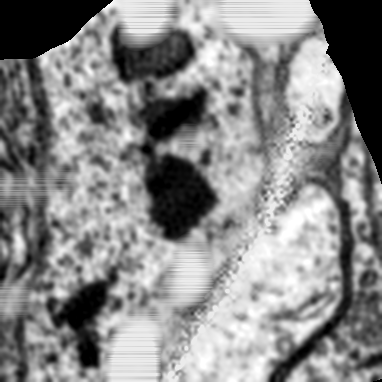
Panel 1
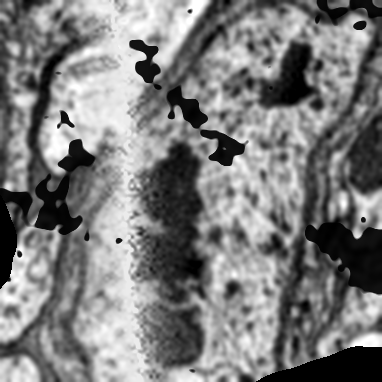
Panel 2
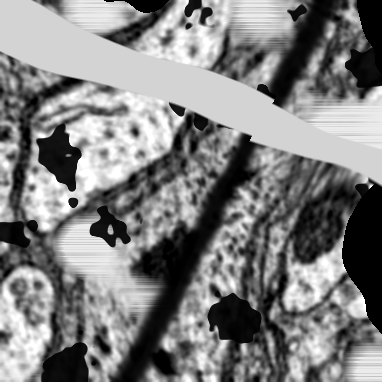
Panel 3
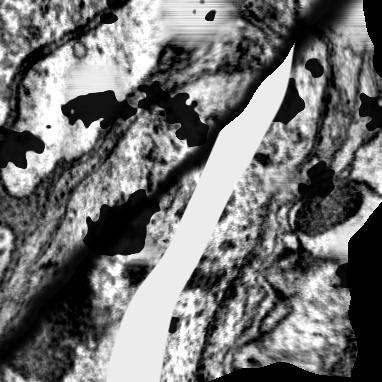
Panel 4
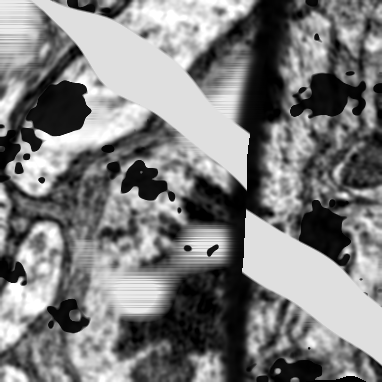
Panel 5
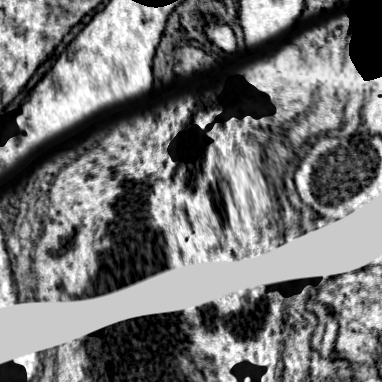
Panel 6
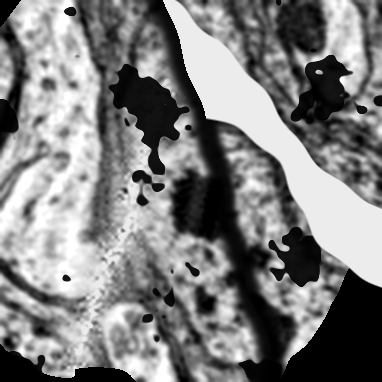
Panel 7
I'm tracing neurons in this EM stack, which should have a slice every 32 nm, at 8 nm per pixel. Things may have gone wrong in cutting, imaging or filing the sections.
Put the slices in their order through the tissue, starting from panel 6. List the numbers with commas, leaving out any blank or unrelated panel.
6, 5, 4, 2, 1, 3, 7

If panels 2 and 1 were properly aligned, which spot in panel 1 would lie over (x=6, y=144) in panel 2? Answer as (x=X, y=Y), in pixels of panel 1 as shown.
(x=367, y=198)

